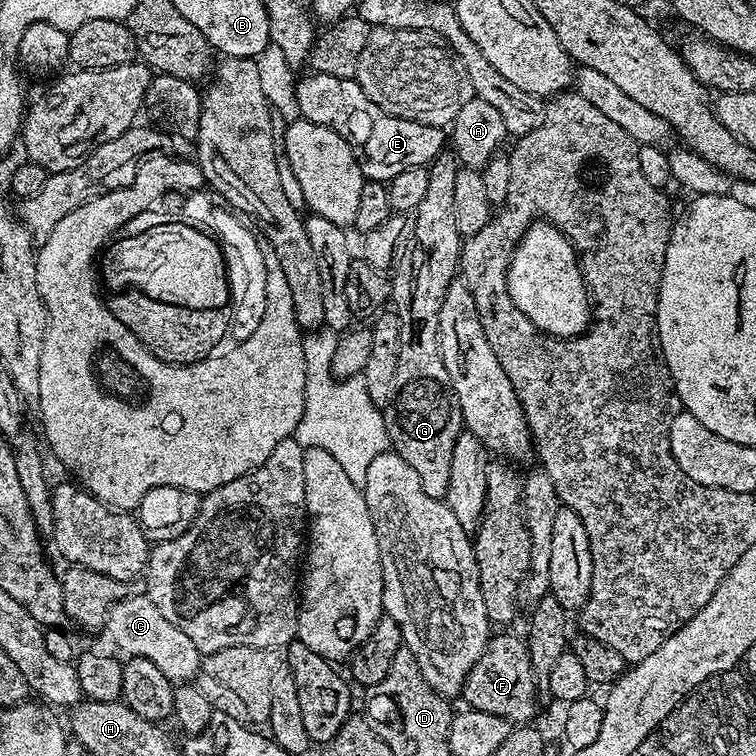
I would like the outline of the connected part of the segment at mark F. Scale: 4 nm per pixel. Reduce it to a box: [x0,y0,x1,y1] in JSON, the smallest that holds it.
[462,635,538,726]

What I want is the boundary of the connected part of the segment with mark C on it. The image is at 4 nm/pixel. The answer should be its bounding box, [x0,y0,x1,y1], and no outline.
[106,594,202,682]

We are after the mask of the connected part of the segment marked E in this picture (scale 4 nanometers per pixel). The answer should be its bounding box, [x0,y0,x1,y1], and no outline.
[295,71,446,180]

